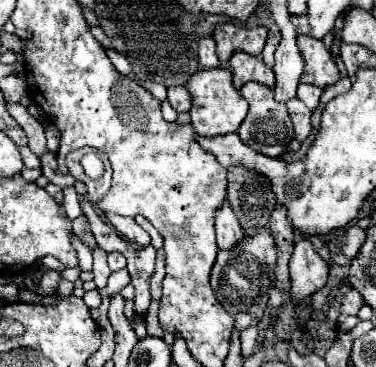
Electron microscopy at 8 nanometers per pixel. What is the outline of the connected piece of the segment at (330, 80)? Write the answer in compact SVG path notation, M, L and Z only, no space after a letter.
M299 35L297 45L305 59L305 71L301 75L301 81L325 87L333 85L339 79L339 69L323 41L309 35Z

